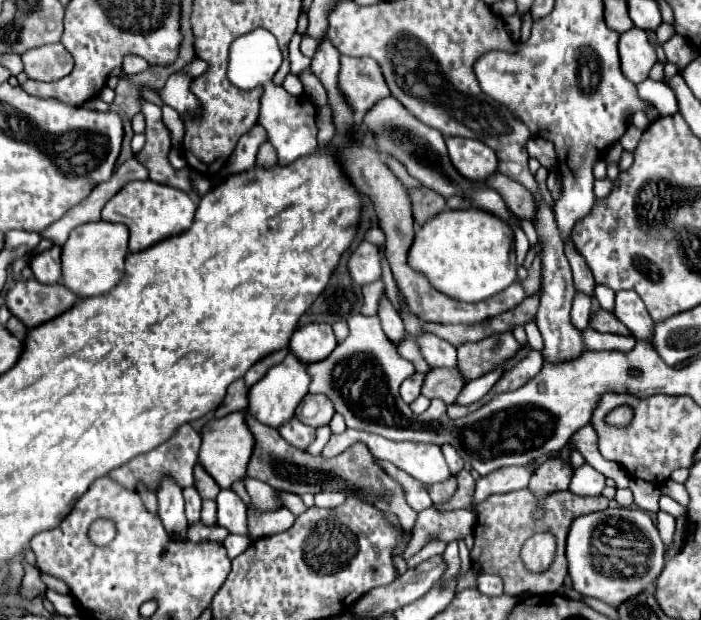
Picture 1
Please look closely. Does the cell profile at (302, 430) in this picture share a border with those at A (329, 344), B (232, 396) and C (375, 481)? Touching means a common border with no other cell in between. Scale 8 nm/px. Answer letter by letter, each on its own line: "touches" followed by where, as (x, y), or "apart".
A: apart
B: apart
C: touches (288, 442)

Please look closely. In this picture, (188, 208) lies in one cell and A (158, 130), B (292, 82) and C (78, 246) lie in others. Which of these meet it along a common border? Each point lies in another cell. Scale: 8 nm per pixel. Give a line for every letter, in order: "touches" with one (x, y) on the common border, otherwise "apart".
A: touches (171, 186)
B: apart
C: touches (124, 225)

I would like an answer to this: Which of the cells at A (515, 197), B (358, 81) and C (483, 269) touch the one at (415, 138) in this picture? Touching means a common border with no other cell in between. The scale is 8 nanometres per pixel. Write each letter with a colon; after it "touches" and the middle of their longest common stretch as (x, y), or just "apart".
A: touches (502, 198)
B: touches (374, 106)
C: touches (492, 213)

